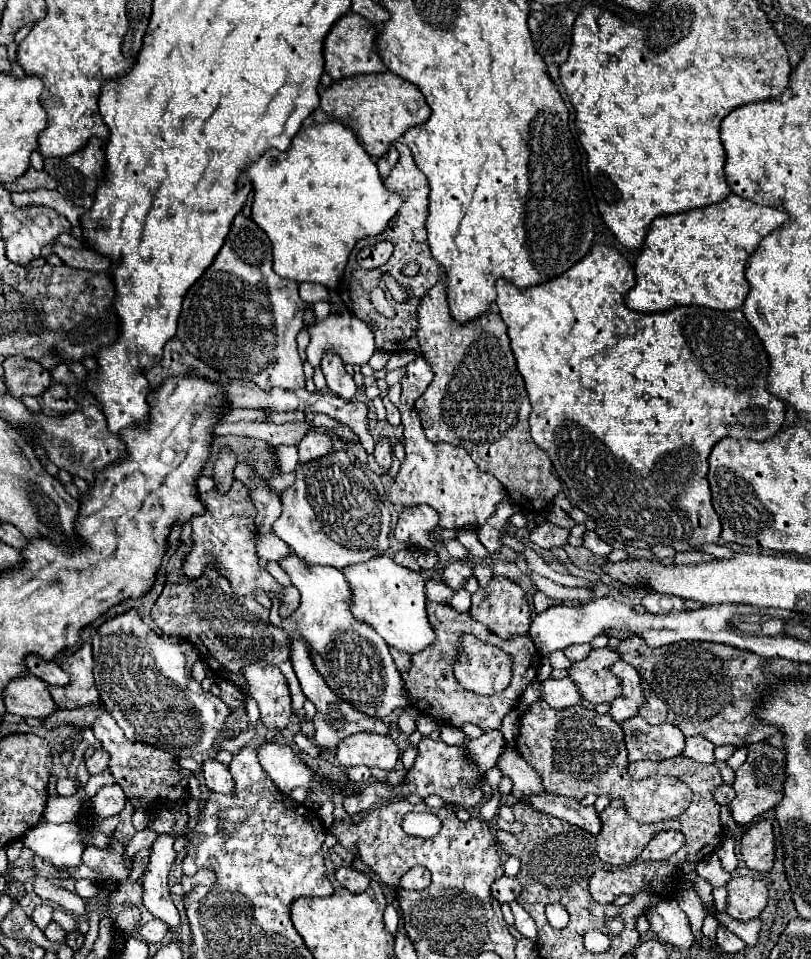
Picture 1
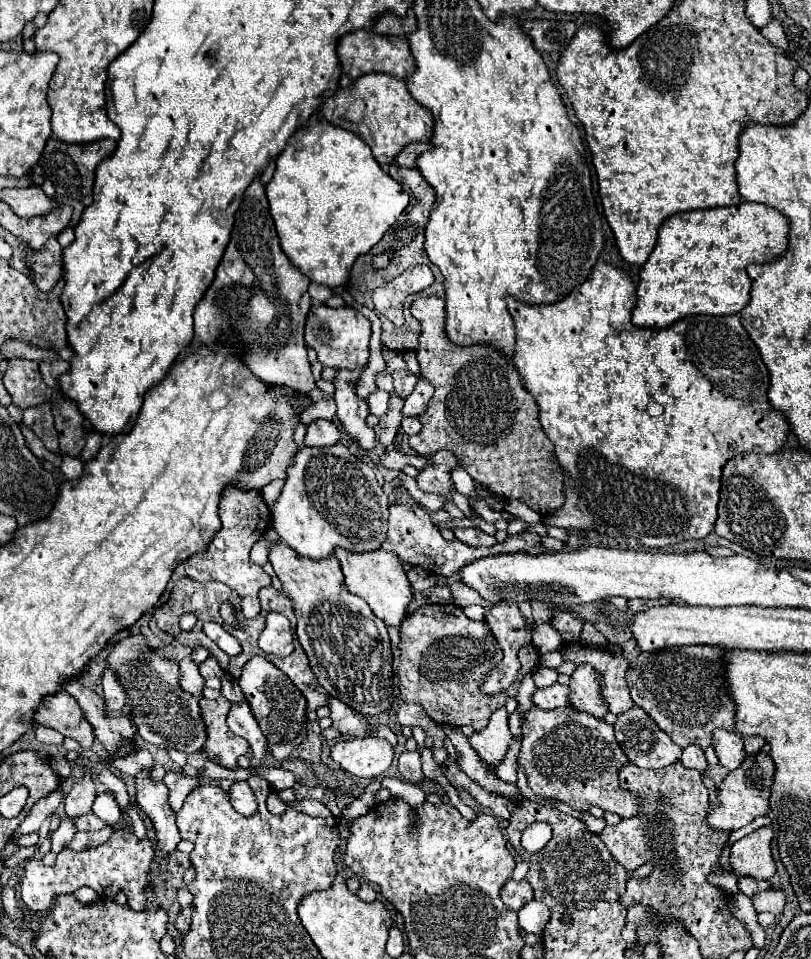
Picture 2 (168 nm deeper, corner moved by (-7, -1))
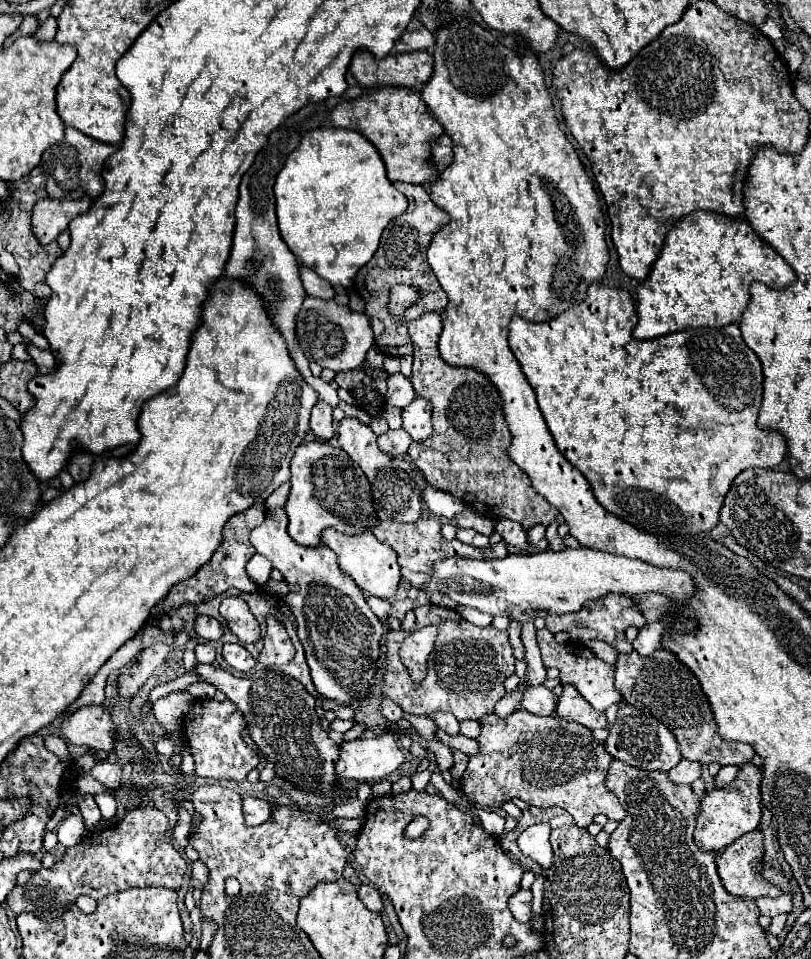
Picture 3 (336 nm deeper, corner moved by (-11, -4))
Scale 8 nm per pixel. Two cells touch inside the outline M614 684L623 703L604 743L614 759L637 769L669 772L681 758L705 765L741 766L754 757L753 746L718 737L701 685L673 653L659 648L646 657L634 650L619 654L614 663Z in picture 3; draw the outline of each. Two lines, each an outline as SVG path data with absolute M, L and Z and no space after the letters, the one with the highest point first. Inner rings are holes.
M659 648L646 657L641 657L634 650L619 654L614 663L614 684L624 704L648 713L672 729L679 742L682 759L698 761L705 765L719 763L721 766L741 766L749 763L754 757L753 746L724 741L718 737L717 723L706 695L702 693L701 685L673 653Z
M622 703L617 713L615 725L611 725L604 747L614 759L621 760L631 767L647 771L669 772L681 761L679 742L672 729L663 725L646 712Z

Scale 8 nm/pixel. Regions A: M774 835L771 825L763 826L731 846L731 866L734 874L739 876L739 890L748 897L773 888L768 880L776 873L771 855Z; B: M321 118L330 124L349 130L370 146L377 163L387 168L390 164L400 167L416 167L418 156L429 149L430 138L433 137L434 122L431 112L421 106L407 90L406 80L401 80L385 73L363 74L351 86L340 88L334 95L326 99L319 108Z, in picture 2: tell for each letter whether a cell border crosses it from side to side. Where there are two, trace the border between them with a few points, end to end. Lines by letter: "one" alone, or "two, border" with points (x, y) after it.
A: two, border (738, 875), (748, 874), (767, 882)
B: two, border (428, 142), (409, 142), (393, 158), (393, 162)

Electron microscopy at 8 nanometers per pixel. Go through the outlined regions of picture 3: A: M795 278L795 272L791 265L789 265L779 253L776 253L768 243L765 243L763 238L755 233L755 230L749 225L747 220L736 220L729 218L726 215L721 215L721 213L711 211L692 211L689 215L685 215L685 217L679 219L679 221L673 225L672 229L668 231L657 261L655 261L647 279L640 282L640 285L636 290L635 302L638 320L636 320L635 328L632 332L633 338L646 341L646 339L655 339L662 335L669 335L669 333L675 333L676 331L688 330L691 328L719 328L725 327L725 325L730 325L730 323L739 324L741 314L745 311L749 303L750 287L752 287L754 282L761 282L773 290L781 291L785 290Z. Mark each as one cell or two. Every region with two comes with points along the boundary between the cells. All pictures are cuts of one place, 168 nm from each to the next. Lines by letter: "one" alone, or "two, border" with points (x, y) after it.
A: one

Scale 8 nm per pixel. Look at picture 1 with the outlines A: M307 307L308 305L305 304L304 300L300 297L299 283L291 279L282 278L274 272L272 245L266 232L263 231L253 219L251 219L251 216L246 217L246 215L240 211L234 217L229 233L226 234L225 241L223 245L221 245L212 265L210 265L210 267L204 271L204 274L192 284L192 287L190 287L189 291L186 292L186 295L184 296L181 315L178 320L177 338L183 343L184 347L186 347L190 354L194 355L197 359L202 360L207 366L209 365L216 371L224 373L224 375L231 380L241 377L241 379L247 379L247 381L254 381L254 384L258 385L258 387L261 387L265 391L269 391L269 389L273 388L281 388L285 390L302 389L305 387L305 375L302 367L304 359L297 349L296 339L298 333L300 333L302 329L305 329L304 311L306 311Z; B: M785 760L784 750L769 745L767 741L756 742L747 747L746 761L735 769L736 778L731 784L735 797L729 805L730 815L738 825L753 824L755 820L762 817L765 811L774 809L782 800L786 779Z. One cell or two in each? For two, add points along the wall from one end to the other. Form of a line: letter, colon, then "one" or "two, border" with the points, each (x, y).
A: one
B: one

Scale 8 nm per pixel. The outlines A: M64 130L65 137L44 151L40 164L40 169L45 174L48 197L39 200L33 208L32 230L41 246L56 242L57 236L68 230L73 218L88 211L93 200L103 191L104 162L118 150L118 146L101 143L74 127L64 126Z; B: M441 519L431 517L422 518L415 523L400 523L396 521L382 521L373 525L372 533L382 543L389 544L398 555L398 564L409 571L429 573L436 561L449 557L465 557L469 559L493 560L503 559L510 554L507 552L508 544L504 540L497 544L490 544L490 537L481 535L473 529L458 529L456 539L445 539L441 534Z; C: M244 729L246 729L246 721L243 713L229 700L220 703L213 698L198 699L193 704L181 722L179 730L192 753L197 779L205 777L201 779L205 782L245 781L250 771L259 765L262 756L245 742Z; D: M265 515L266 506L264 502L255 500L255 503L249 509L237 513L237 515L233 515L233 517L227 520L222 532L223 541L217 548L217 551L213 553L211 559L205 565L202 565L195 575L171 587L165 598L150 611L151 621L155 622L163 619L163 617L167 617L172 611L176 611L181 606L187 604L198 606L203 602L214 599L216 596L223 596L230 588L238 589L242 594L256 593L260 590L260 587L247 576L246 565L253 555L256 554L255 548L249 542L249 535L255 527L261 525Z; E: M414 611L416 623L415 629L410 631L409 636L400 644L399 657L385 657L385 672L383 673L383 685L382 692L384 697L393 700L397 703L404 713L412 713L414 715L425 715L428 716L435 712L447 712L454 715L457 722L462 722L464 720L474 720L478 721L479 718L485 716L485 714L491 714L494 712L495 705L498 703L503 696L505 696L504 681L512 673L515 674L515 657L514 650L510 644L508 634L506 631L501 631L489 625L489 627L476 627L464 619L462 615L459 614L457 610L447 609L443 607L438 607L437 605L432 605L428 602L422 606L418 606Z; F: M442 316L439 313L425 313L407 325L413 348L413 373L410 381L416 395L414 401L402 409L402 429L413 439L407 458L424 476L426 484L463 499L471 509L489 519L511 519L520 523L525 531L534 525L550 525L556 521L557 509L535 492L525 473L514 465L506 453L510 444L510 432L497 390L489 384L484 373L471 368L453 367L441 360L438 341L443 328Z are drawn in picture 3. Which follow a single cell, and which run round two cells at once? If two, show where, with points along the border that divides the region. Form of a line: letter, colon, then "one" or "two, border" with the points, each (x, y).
A: two, border (48, 196), (53, 198), (78, 198), (87, 195), (92, 201)
B: two, border (456, 539), (476, 547), (484, 547), (489, 544)
C: one
D: one
E: two, border (416, 627), (429, 623), (437, 630), (423, 680), (414, 686), (399, 657)
F: two, border (416, 397), (424, 398), (431, 406), (431, 431), (426, 439), (413, 442)

